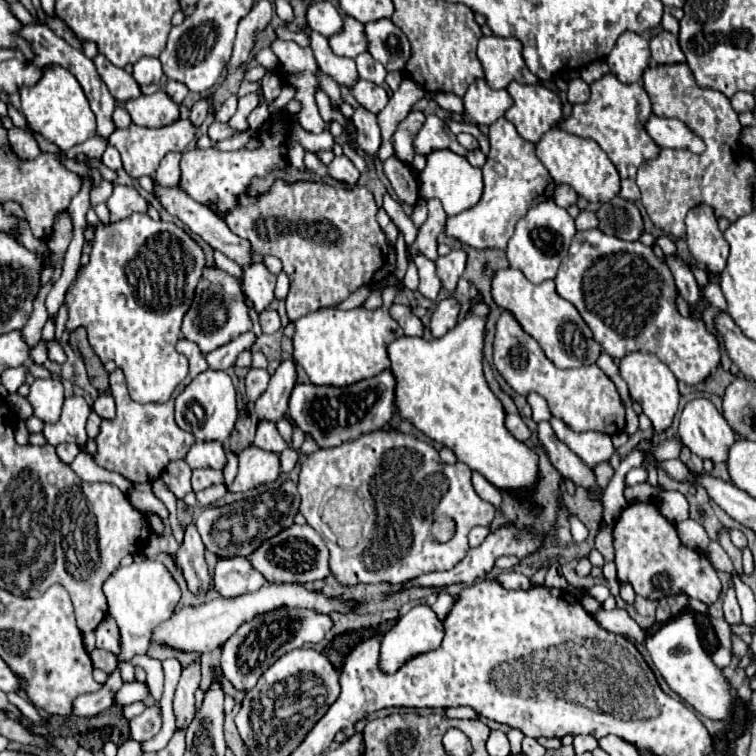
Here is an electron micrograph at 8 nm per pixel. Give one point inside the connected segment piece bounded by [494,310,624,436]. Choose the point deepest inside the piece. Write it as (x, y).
(584, 399)

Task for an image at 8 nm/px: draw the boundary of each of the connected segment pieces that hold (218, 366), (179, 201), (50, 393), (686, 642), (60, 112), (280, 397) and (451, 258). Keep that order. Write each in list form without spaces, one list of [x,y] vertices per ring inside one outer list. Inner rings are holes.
[[[246,332],[244,336],[232,340],[232,342],[228,342],[228,344],[224,344],[224,346],[220,346],[220,348],[216,348],[214,352],[210,352],[210,354],[206,356],[208,366],[210,366],[212,370],[228,370],[228,366],[234,366],[236,358],[238,358],[238,354],[240,354],[242,350],[250,350],[250,348],[252,348],[254,340],[256,340],[256,336],[254,336],[252,332]]]
[[[156,184],[156,194],[158,194],[158,200],[162,202],[162,206],[172,214],[176,216],[178,220],[182,220],[194,234],[202,236],[214,250],[220,250],[222,254],[226,254],[230,260],[234,260],[242,270],[246,270],[250,266],[250,258],[252,258],[252,248],[250,248],[250,242],[236,236],[228,224],[216,216],[208,206],[202,206],[198,204],[196,200],[192,200],[190,196],[184,196],[184,192],[180,192],[180,188],[160,188],[160,184]]]
[[[58,376],[52,378],[36,378],[30,384],[28,402],[34,408],[34,416],[42,422],[56,422],[60,418],[62,402],[64,402],[64,386]]]
[[[682,612],[674,616],[670,622],[662,624],[658,632],[654,632],[652,636],[646,636],[644,644],[656,668],[668,682],[668,686],[674,692],[678,692],[686,702],[692,702],[696,712],[700,712],[702,716],[710,720],[728,720],[732,716],[736,696],[732,694],[732,686],[724,678],[722,668],[718,668],[712,662],[712,656],[702,648],[698,626],[692,612]]]
[[[44,66],[42,76],[34,86],[20,88],[22,114],[26,116],[30,128],[42,134],[46,140],[54,142],[62,150],[70,150],[76,144],[86,142],[96,134],[96,116],[92,116],[90,104],[80,88],[78,80],[62,66]]]
[[[292,358],[284,360],[278,370],[272,374],[268,390],[254,402],[254,410],[258,420],[278,422],[288,410],[288,398],[298,382],[296,362]]]
[[[452,250],[448,256],[440,256],[436,260],[436,274],[448,292],[456,290],[456,284],[464,272],[464,266],[466,266],[466,252],[462,250]]]

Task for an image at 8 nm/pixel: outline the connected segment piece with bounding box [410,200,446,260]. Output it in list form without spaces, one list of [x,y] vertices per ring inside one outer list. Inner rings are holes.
[[[426,200],[428,206],[428,220],[422,224],[416,242],[410,246],[410,254],[412,258],[422,252],[428,260],[436,260],[438,258],[438,234],[444,228],[444,208],[438,200]]]

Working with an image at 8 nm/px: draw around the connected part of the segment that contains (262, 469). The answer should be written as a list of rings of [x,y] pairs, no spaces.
[[[248,446],[238,454],[240,470],[230,492],[248,492],[260,484],[274,482],[280,474],[280,458],[276,452],[268,452],[256,446]]]

